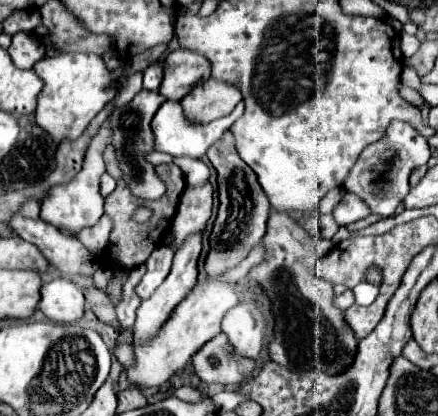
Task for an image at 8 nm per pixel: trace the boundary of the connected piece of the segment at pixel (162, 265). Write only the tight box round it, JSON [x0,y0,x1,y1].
[135,247,173,301]

